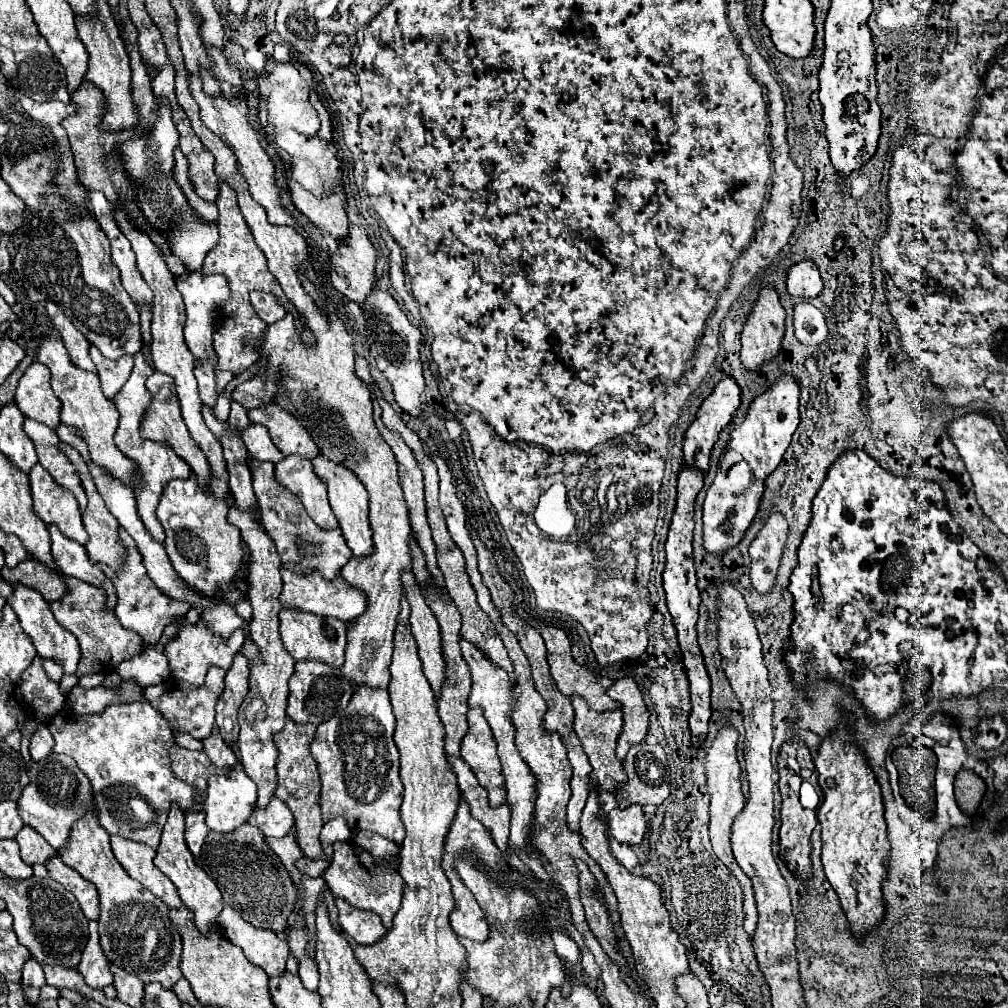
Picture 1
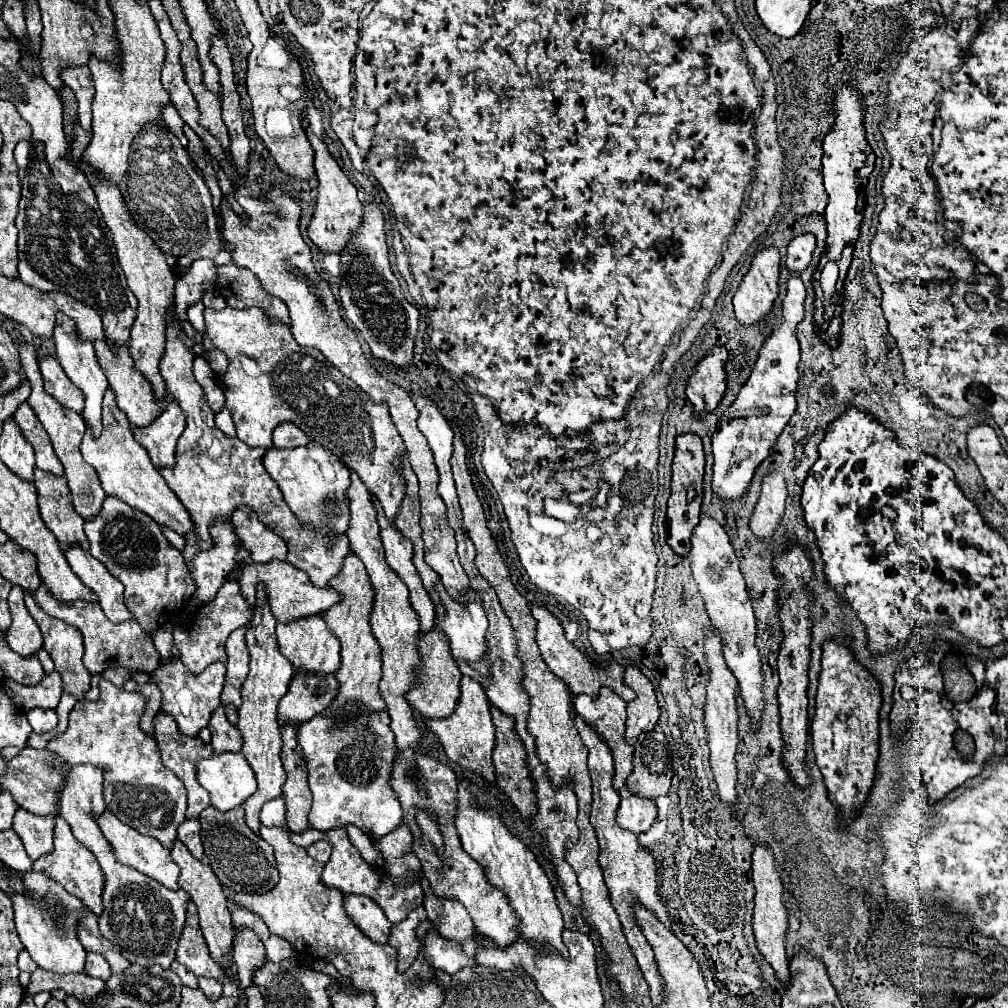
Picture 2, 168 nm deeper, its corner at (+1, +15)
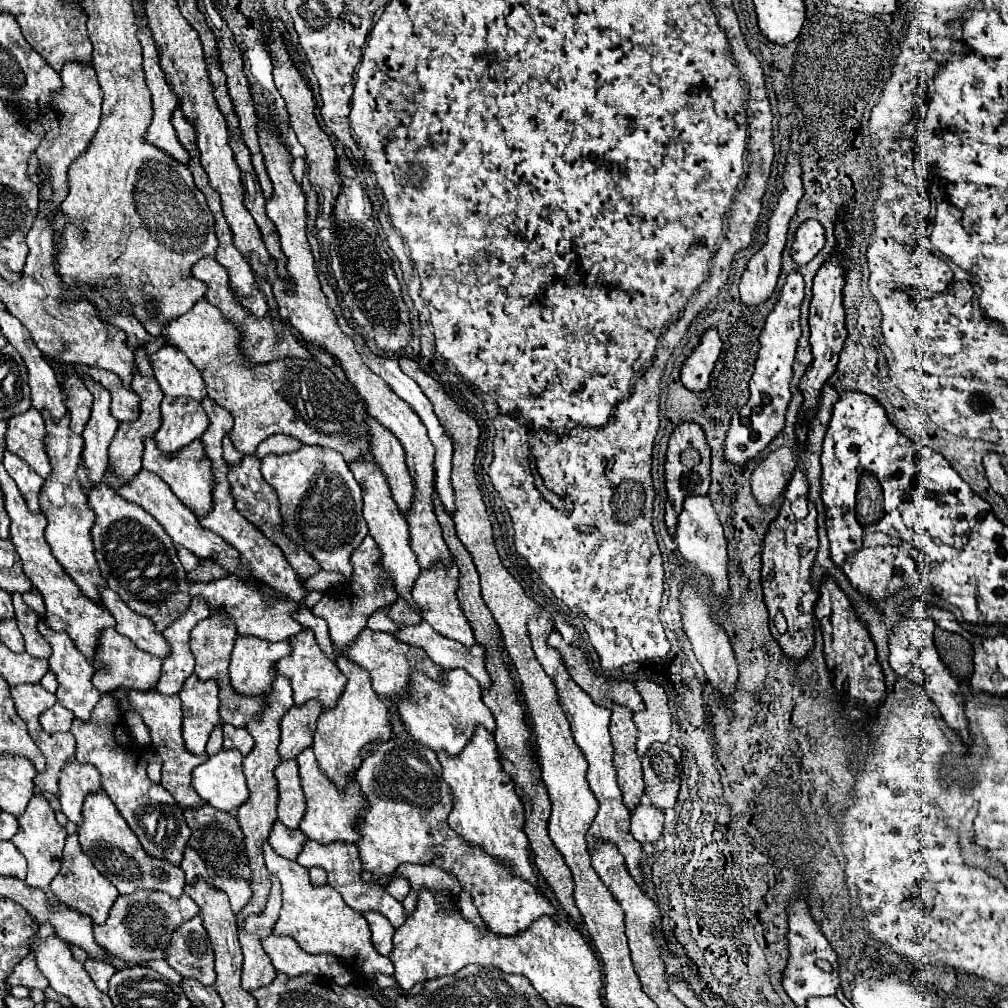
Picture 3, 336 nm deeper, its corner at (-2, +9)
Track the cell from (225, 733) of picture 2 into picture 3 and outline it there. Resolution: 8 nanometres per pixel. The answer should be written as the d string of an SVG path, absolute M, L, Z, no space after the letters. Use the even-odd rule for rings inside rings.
M223 723L223 749L239 749L243 755L247 755L253 747L253 737L247 733L245 727L233 727L229 723Z

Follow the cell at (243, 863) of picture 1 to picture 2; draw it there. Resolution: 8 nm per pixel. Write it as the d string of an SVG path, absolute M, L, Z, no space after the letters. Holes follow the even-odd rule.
M212 805L204 809L198 815L200 821L200 839L204 845L204 855L208 859L208 865L220 879L220 883L234 891L250 891L250 893L262 893L270 891L278 883L278 869L272 847L250 831L250 827L244 823L244 809L236 807L232 811L218 811Z

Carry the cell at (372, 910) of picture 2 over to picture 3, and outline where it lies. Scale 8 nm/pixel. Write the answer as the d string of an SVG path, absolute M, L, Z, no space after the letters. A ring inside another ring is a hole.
M367 911L367 913L365 913L365 919L367 919L367 923L369 923L375 949L377 949L381 955L389 955L391 949L393 949L393 943L391 943L391 937L393 937L393 933L395 933L393 925L389 923L389 919L385 919L385 915L381 915L381 913L377 913L377 911Z

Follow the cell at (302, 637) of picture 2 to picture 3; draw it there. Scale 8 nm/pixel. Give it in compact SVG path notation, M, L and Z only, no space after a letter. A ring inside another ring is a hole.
M303 629L301 633L297 633L293 639L289 639L291 645L291 653L283 659L277 661L277 671L285 673L291 681L293 687L293 699L295 703L305 703L307 699L319 699L323 703L323 709L333 707L333 703L337 701L337 697L341 695L347 677L339 671L339 667L335 665L333 659L329 659L317 645L315 635L311 629Z

